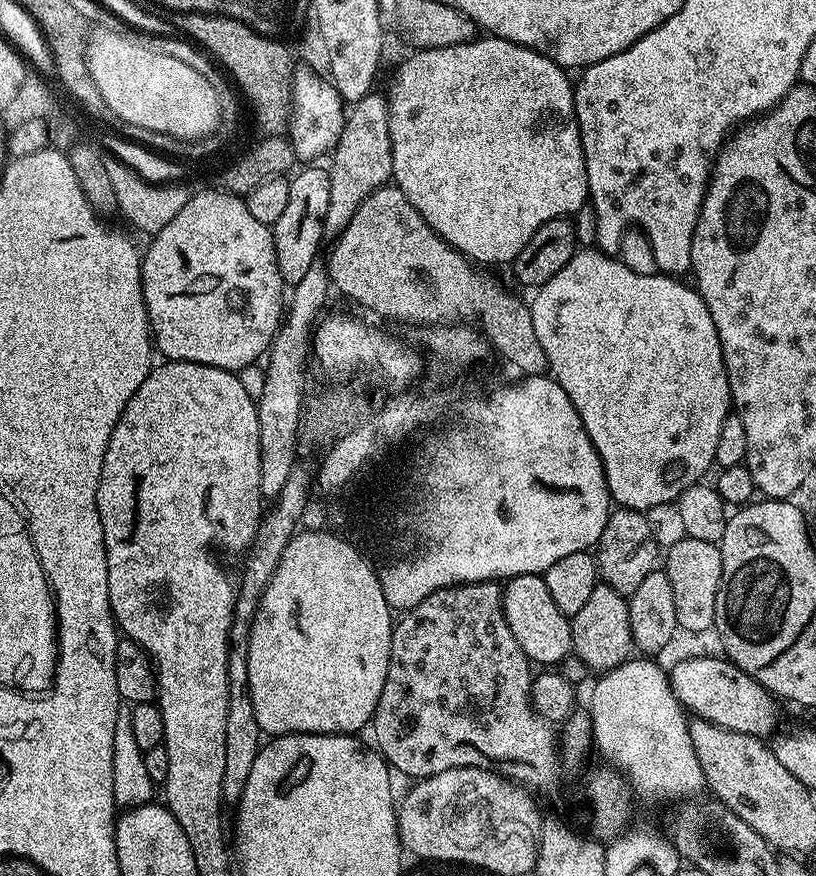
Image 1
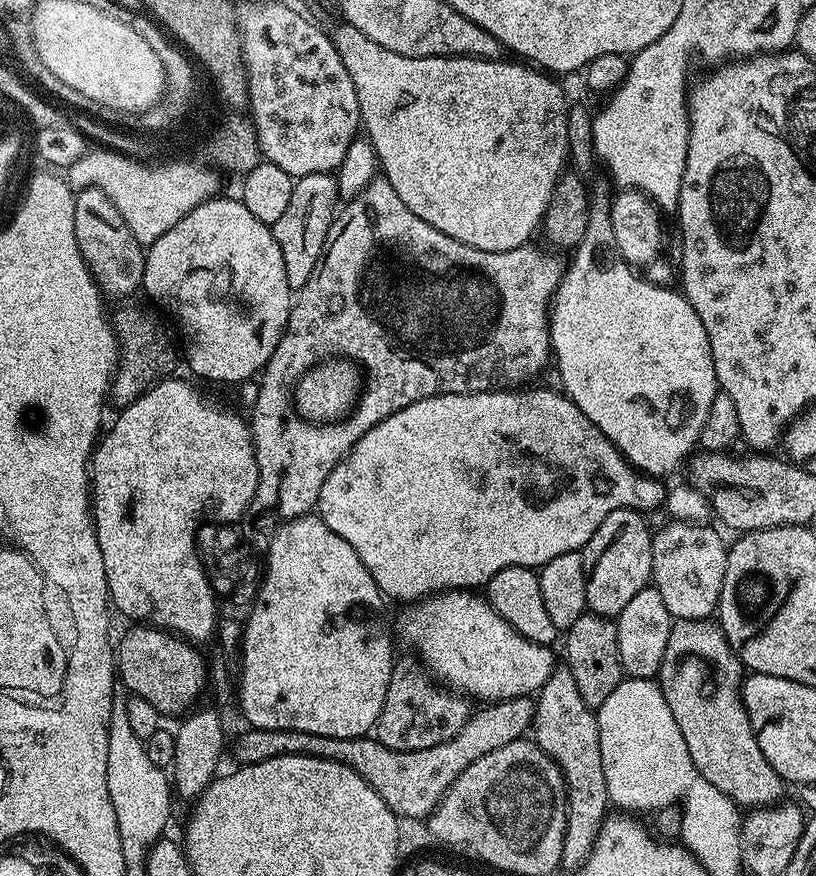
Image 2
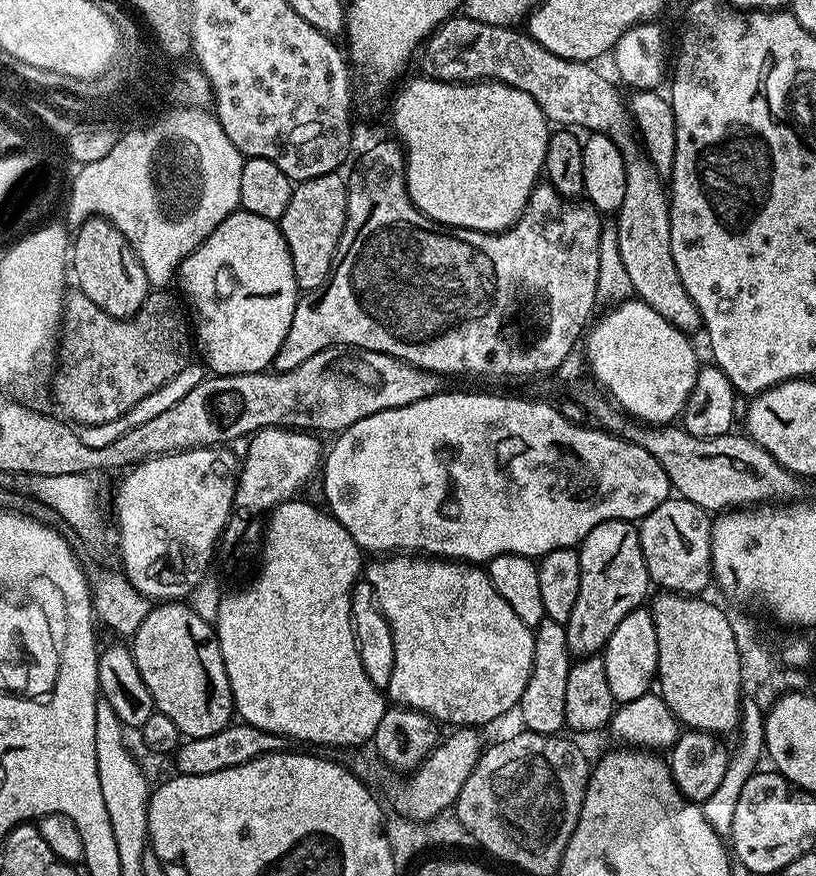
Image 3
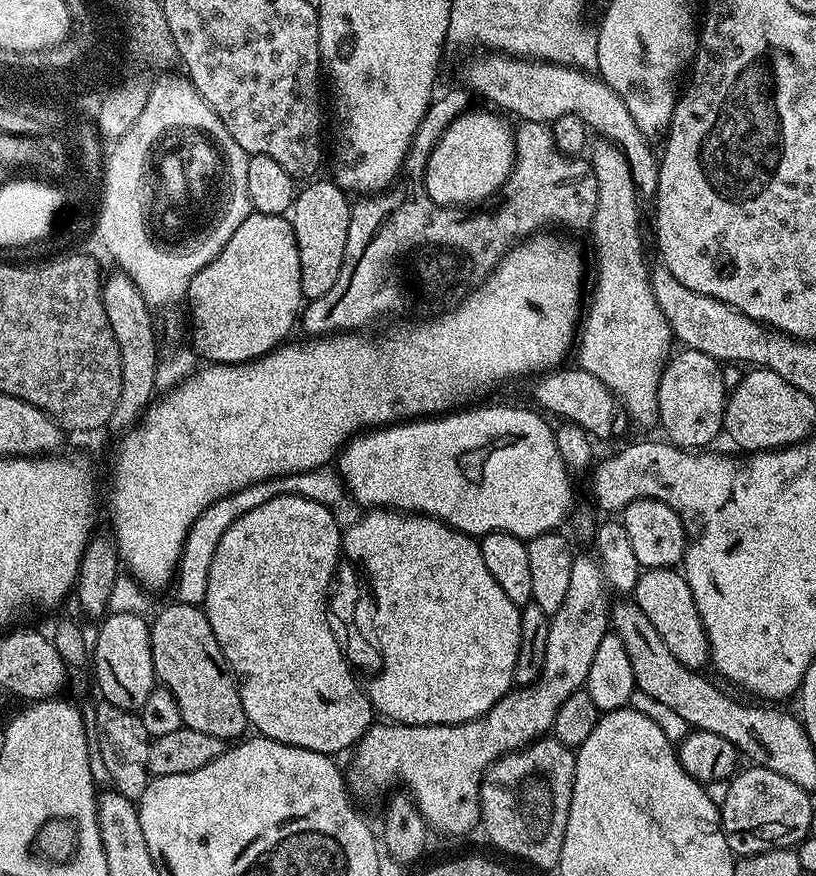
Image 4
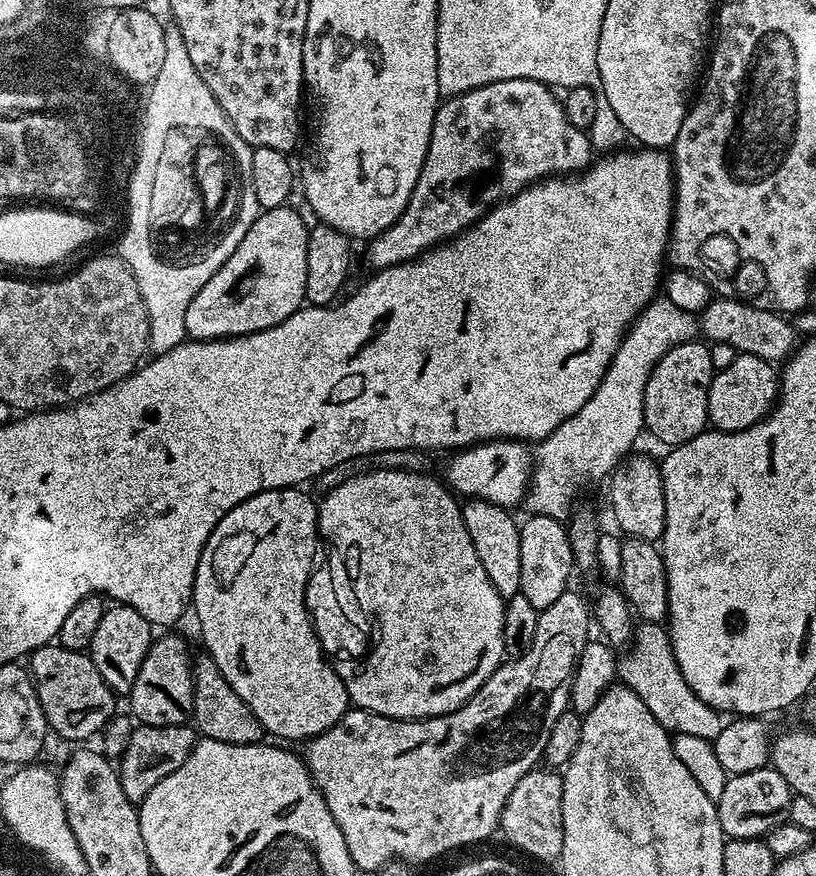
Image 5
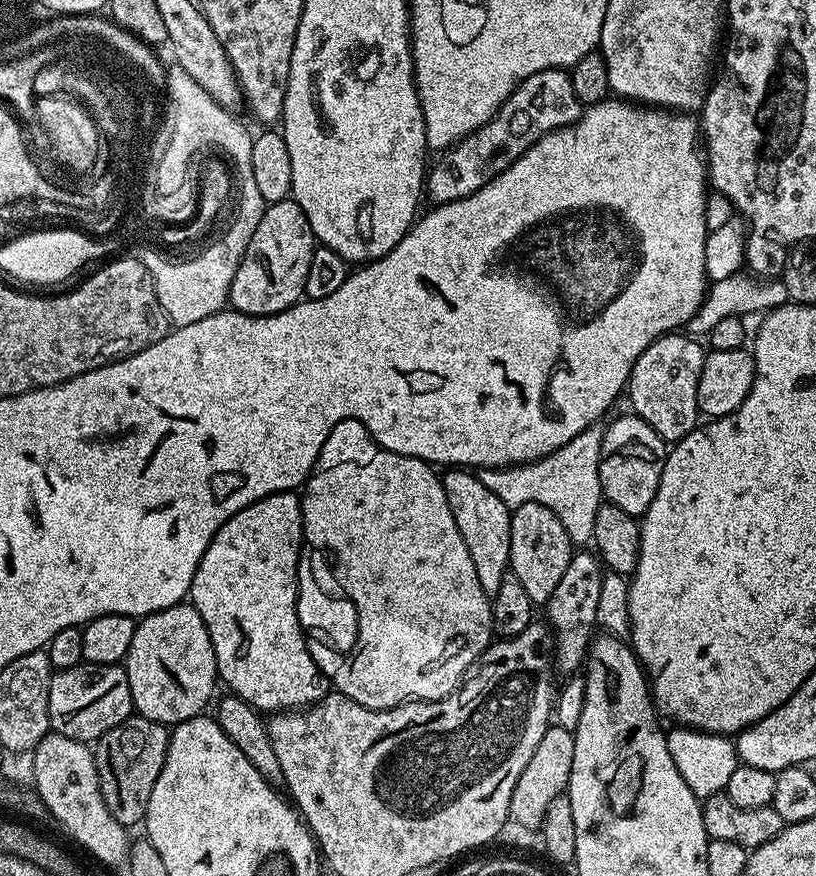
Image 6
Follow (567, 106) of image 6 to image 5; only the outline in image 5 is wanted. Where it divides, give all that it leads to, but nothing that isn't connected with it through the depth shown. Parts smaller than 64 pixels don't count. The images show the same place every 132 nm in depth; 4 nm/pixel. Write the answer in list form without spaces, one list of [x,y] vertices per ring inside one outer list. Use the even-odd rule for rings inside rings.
[[[519,76],[502,82],[490,82],[469,92],[449,96],[441,103],[436,110],[424,165],[406,210],[402,210],[392,228],[367,241],[368,264],[372,270],[415,260],[429,248],[465,232],[476,221],[481,220],[488,209],[495,208],[502,200],[517,196],[528,185],[545,178],[556,178],[561,174],[583,173],[593,163],[594,149],[589,133],[574,126],[570,118],[566,118],[561,97],[555,96],[548,88],[551,87],[545,81]]]

